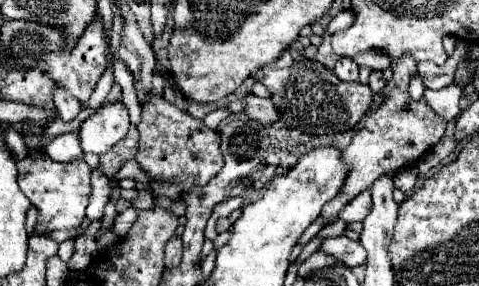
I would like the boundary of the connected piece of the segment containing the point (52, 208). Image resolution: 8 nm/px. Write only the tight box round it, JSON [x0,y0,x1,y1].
[16,151,90,235]

